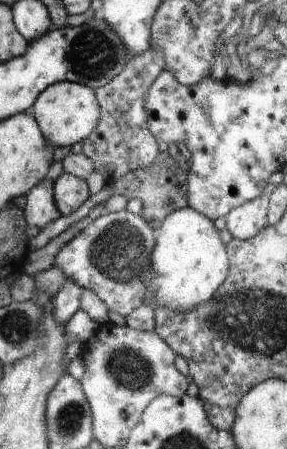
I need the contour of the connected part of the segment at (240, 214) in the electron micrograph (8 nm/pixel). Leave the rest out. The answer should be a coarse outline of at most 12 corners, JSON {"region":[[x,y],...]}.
{"region":[[269,194],[235,207],[226,228],[254,238],[269,225]]}

